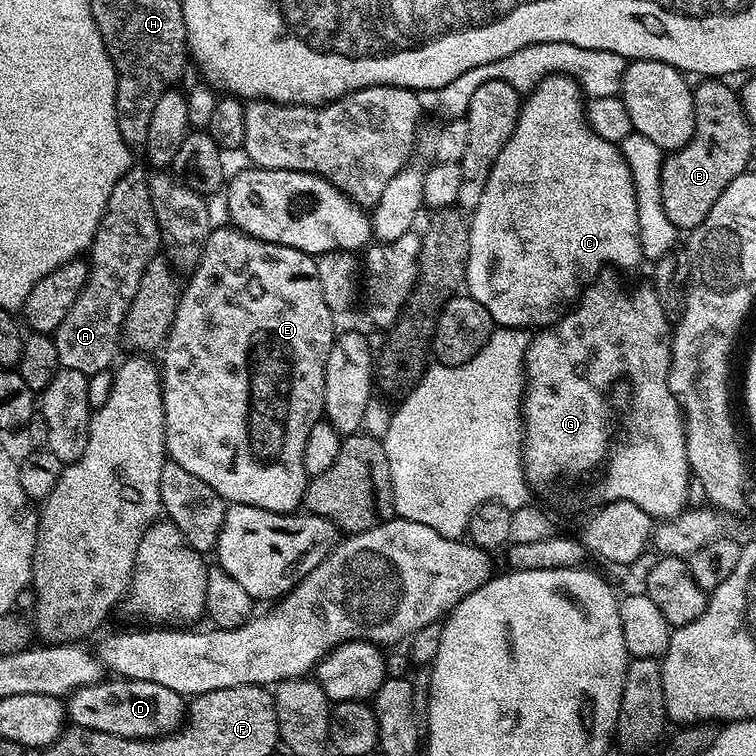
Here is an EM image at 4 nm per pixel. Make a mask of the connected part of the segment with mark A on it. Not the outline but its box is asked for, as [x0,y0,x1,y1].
[52,166,162,376]

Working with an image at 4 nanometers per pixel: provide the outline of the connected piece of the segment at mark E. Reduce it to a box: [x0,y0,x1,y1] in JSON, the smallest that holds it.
[162,226,334,513]

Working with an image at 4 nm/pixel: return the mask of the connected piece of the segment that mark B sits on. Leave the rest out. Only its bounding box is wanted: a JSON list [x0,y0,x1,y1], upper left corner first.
[662,78,753,230]

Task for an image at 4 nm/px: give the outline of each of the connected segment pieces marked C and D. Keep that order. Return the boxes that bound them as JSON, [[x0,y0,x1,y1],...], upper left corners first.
[[466,76,644,330],[66,678,186,740]]

